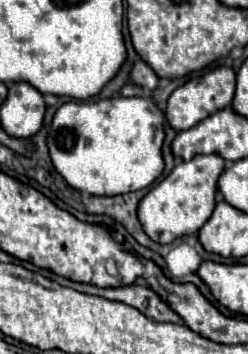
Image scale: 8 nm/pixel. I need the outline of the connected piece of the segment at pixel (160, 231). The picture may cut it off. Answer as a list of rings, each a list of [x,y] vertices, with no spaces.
[[[196,155],[190,161],[180,161],[172,173],[152,187],[138,205],[138,217],[146,235],[150,235],[156,243],[168,245],[178,237],[198,233],[214,211],[218,179],[224,171],[224,163],[226,161],[220,155]]]

